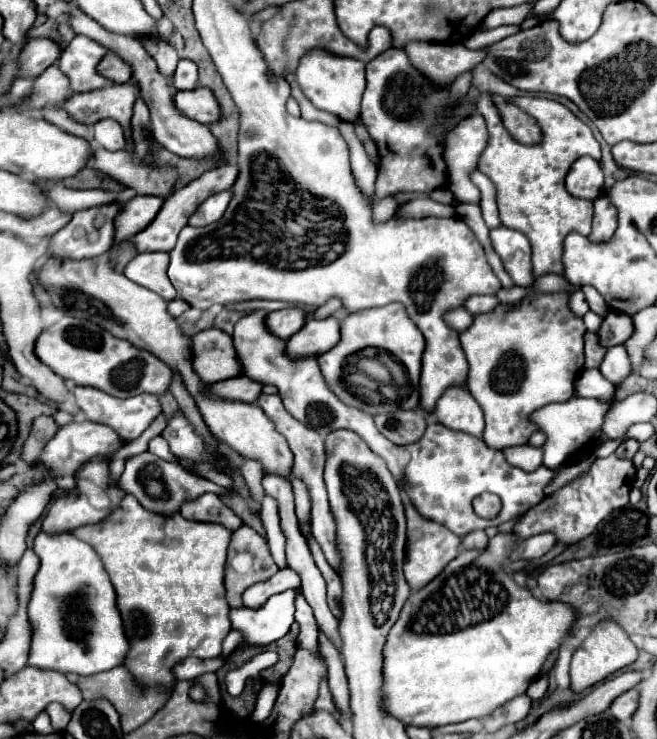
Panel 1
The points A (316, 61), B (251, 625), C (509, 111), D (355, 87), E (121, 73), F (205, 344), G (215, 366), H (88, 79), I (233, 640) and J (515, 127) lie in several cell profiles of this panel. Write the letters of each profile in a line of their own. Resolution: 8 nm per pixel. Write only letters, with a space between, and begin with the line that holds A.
A D
B
C J
E
F G
H
I

